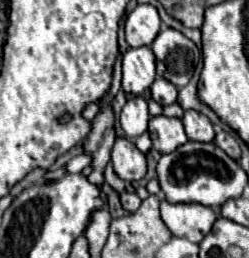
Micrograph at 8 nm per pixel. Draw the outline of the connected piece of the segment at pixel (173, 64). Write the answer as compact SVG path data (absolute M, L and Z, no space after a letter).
M163 28L155 42L151 44L157 56L157 74L175 84L177 88L185 86L195 70L195 62L199 60L199 48L185 38L179 30Z

